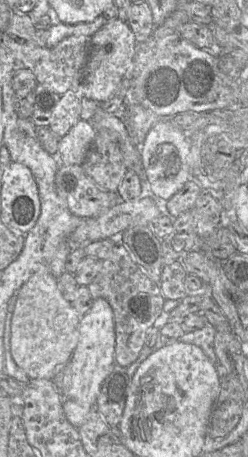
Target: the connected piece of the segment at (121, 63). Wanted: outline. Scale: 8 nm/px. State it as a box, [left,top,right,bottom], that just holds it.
[80,19,137,103]

